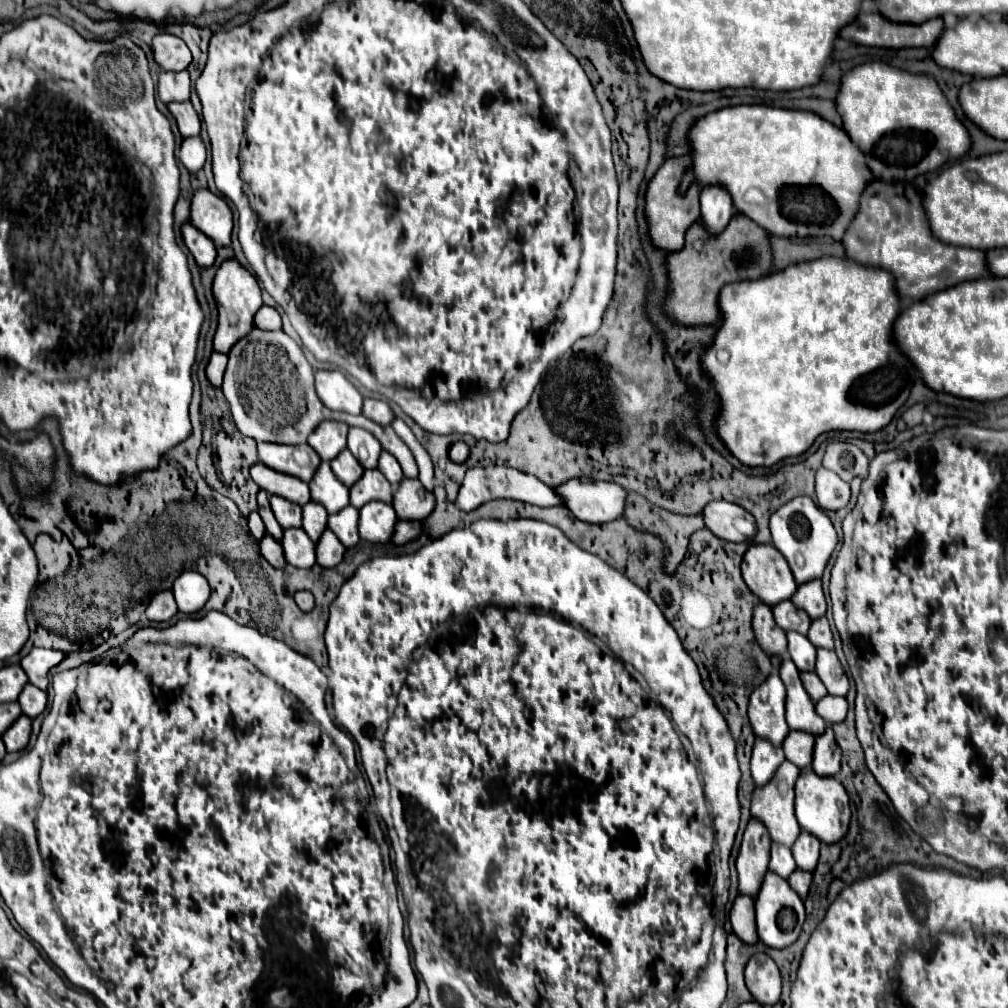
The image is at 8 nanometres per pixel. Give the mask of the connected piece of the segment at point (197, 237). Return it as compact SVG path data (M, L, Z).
M184 224L182 226L182 236L184 236L184 244L188 246L188 250L192 252L192 256L196 258L198 266L212 266L216 260L216 246L210 238L206 238L202 232L198 232L198 228L194 228L192 224Z

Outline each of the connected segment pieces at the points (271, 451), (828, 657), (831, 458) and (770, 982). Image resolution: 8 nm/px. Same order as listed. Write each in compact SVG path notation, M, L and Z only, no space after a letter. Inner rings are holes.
M258 442L258 460L278 472L296 476L304 482L310 482L316 468L320 466L320 456L308 444L302 446L284 446L284 444L266 444Z
M818 650L818 662L816 662L816 674L828 688L828 694L832 696L846 696L850 690L850 680L836 656L834 650Z
M830 442L822 466L850 482L854 476L860 476L868 468L868 458L858 446L850 442Z
M756 952L746 964L746 986L760 1004L776 1004L780 1000L780 972L776 962L764 954Z

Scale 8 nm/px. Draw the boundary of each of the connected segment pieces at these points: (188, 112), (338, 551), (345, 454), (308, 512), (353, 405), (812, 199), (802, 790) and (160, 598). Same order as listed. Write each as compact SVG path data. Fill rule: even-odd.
M172 102L168 106L168 110L176 118L180 134L184 138L200 134L200 116L198 116L198 112L194 110L194 106L190 102Z
M328 528L316 544L316 562L324 568L332 568L344 558L344 552L346 548L340 544L338 536Z
M346 448L346 450L342 450L332 462L330 462L330 466L332 466L332 472L336 474L336 478L340 480L340 482L344 482L346 486L352 486L362 474L364 474L364 468L358 464L358 460L352 456L352 452Z
M308 502L302 506L302 528L310 536L310 540L318 540L328 524L328 512L318 502Z
M316 370L316 392L324 406L348 414L360 414L362 394L340 370Z
M764 104L722 108L696 120L690 130L690 142L694 152L692 178L698 180L700 186L726 184L734 198L734 208L740 214L750 216L772 236L830 236L834 240L842 240L850 228L850 222L858 214L862 188L866 188L872 178L870 168L866 168L862 148L858 148L858 144L846 136L844 128L834 126L810 110L788 110Z
M814 772L800 774L796 782L796 820L804 832L818 836L824 844L836 844L846 836L846 828L850 826L850 802L844 786L832 776L816 776Z
M170 590L158 592L158 594L152 598L150 606L146 608L146 616L148 616L150 620L154 620L154 622L166 622L166 620L170 620L176 612L178 612L178 606L176 606L176 600L174 600L174 596L172 596Z

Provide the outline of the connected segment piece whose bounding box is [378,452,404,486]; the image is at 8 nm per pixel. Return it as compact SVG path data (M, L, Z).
M382 452L382 454L380 454L378 470L380 470L394 486L404 478L402 468L398 468L398 460L394 460L394 456L390 456L390 452Z

